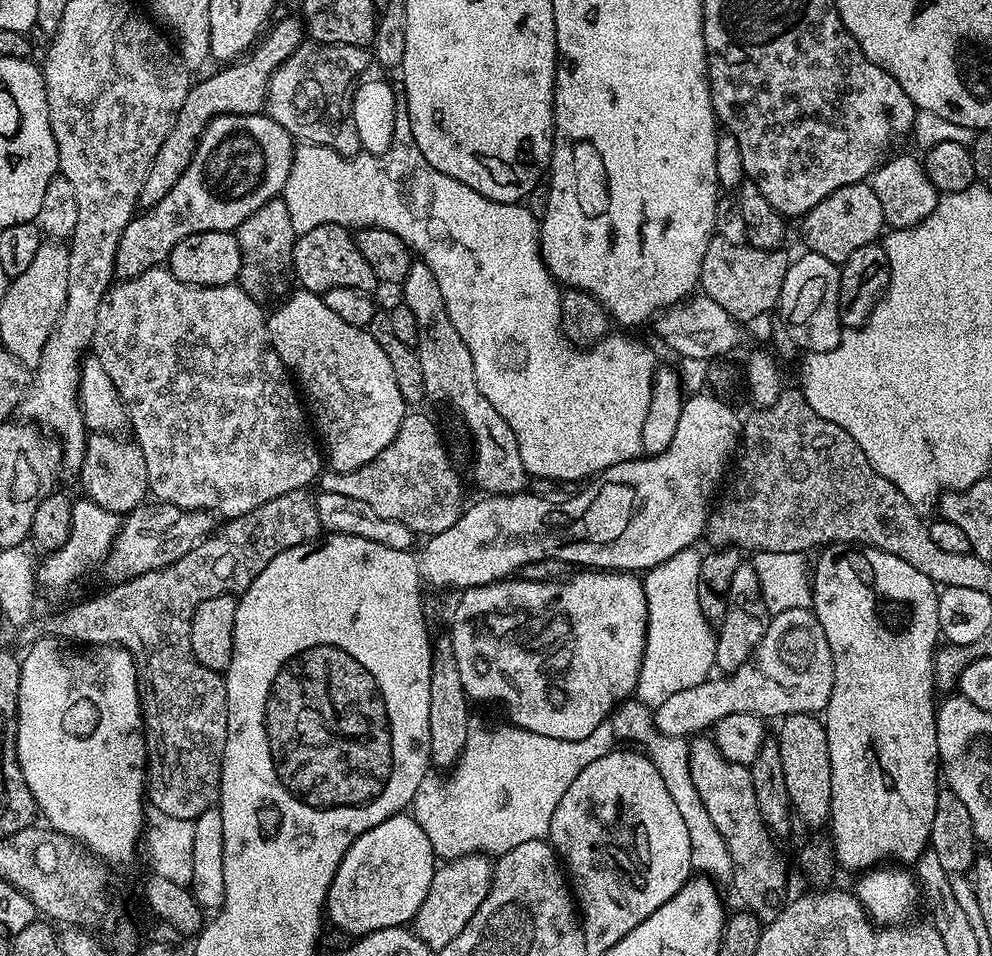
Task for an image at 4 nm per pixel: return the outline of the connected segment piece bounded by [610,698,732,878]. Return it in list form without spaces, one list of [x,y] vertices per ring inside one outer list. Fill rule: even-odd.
[[[629,698],[617,704],[612,710],[610,724],[621,741],[622,739],[633,740],[636,743],[633,745],[643,749],[648,760],[654,762],[654,770],[662,774],[662,782],[666,782],[666,790],[670,790],[670,798],[674,798],[678,811],[682,813],[682,822],[686,822],[686,830],[690,833],[693,869],[697,873],[707,874],[712,878],[731,877],[732,859],[724,836],[718,834],[718,826],[710,822],[710,814],[706,814],[706,806],[702,806],[702,798],[698,798],[698,790],[694,790],[694,782],[690,778],[689,741],[683,736],[662,734],[657,730],[653,709],[643,704],[639,698]]]

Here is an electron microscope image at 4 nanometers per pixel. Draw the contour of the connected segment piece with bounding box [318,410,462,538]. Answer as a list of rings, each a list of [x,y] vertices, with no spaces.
[[[424,410],[407,413],[398,426],[398,434],[382,454],[358,470],[349,472],[321,471],[319,487],[330,494],[346,494],[346,498],[358,498],[374,509],[382,518],[394,518],[402,526],[410,526],[417,537],[431,538],[451,533],[451,528],[461,523],[460,480],[452,469],[452,462],[444,450],[444,440],[436,424]]]

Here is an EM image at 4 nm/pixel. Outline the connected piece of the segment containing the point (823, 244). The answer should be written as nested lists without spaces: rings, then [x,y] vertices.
[[[868,182],[842,186],[842,190],[834,190],[834,194],[822,198],[822,202],[818,202],[818,206],[814,206],[814,210],[810,210],[807,216],[803,217],[802,224],[804,240],[808,243],[807,251],[822,254],[822,258],[830,258],[830,262],[838,266],[844,264],[846,258],[854,254],[854,250],[877,243],[878,237],[886,228],[882,202]]]

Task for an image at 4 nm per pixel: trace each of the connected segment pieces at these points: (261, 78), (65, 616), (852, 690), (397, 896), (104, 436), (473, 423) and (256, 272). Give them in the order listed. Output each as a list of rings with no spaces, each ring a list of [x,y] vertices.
[[[284,16],[280,21],[277,19],[243,58],[217,67],[220,68],[217,72],[210,73],[197,84],[195,81],[189,87],[186,102],[182,102],[174,118],[174,126],[170,126],[170,134],[166,134],[166,142],[158,146],[158,154],[150,166],[150,174],[146,174],[146,182],[140,195],[141,209],[158,206],[158,202],[162,202],[166,194],[170,194],[174,182],[182,178],[182,170],[190,166],[190,158],[194,158],[196,143],[200,141],[204,128],[215,116],[255,116],[265,107],[271,76],[306,40],[303,20],[292,16]]]
[[[299,488],[290,494],[282,494],[278,498],[270,498],[270,502],[266,502],[262,506],[258,506],[258,510],[250,510],[244,516],[233,516],[227,522],[215,529],[211,536],[208,536],[198,546],[194,546],[194,550],[190,550],[190,554],[182,554],[182,558],[178,558],[178,562],[170,562],[170,566],[159,568],[158,570],[150,570],[146,574],[142,574],[133,580],[123,580],[121,584],[113,584],[105,587],[105,592],[100,592],[97,596],[92,596],[89,600],[84,600],[81,604],[72,604],[65,612],[56,612],[53,616],[48,616],[44,620],[44,628],[49,637],[59,638],[64,642],[75,642],[80,646],[99,646],[101,644],[115,644],[128,651],[132,656],[132,660],[136,664],[136,685],[138,686],[138,694],[140,695],[140,711],[144,714],[144,727],[146,729],[146,739],[148,742],[148,782],[146,785],[146,800],[149,805],[157,807],[163,813],[170,814],[171,817],[184,818],[196,821],[199,816],[206,811],[207,808],[213,807],[220,798],[220,767],[222,766],[222,758],[224,757],[224,747],[226,746],[226,726],[228,725],[228,685],[225,677],[221,673],[210,670],[206,666],[202,666],[194,658],[194,650],[190,646],[190,626],[194,618],[194,610],[206,598],[214,598],[215,596],[223,596],[225,594],[239,594],[244,592],[252,585],[254,578],[258,578],[258,574],[262,574],[262,570],[266,570],[266,566],[270,566],[270,562],[274,558],[278,558],[278,554],[282,554],[286,550],[290,550],[299,544],[309,543],[321,535],[320,519],[318,518],[318,510],[316,509],[316,501],[311,491]]]
[[[828,546],[819,553],[816,564],[814,560],[814,571],[811,573],[812,582],[812,607],[811,611],[815,612],[818,622],[822,626],[822,630],[826,630],[826,642],[830,642],[830,654],[832,655],[832,665],[834,666],[834,682],[832,683],[832,693],[825,706],[822,719],[824,721],[824,729],[826,730],[826,742],[830,746],[830,839],[832,848],[836,851],[836,862],[841,869],[844,868],[860,868],[859,870],[871,870],[877,866],[883,865],[885,862],[895,862],[900,866],[912,866],[919,860],[920,855],[924,853],[925,848],[929,847],[932,839],[932,823],[934,822],[934,802],[936,796],[941,790],[942,769],[940,767],[940,755],[938,754],[938,742],[936,741],[936,710],[937,701],[932,701],[934,697],[934,685],[932,682],[932,657],[936,654],[938,641],[941,639],[940,623],[938,622],[938,602],[940,601],[940,592],[938,586],[930,578],[926,578],[926,574],[921,574],[919,570],[914,570],[914,566],[910,566],[910,562],[906,562],[902,558],[898,558],[889,552],[883,552],[877,548],[869,548],[867,546]]]
[[[397,814],[386,818],[386,822],[366,830],[366,834],[359,836],[350,850],[346,850],[328,891],[327,919],[333,920],[342,931],[349,932],[352,938],[407,925],[415,919],[422,902],[426,902],[426,894],[430,890],[430,882],[434,882],[437,867],[438,857],[430,846],[430,838],[426,838],[426,830],[422,830],[411,815]]]
[[[97,432],[89,435],[88,445],[84,451],[84,461],[78,473],[80,484],[84,487],[83,495],[93,500],[98,506],[117,514],[127,514],[145,503],[148,491],[148,475],[146,474],[146,458],[142,458],[142,450],[131,439],[120,440],[119,435]]]
[[[422,262],[412,263],[402,291],[402,303],[414,314],[414,322],[418,322],[418,338],[414,347],[422,362],[428,396],[452,404],[472,439],[473,482],[481,488],[481,493],[489,496],[509,496],[525,491],[529,487],[530,477],[518,454],[518,438],[514,438],[514,430],[510,430],[506,418],[502,418],[502,414],[490,406],[486,394],[480,392],[478,378],[474,374],[477,363],[473,349],[470,344],[468,349],[463,336],[465,333],[454,326],[446,310],[438,278],[434,278],[434,270]]]
[[[284,199],[266,202],[266,206],[250,214],[250,218],[240,224],[234,235],[242,254],[239,287],[244,288],[246,294],[250,294],[250,298],[257,300],[261,306],[267,305],[267,300],[279,302],[285,299],[294,284],[292,251],[298,234],[294,226],[290,226],[290,210],[286,210]]]

